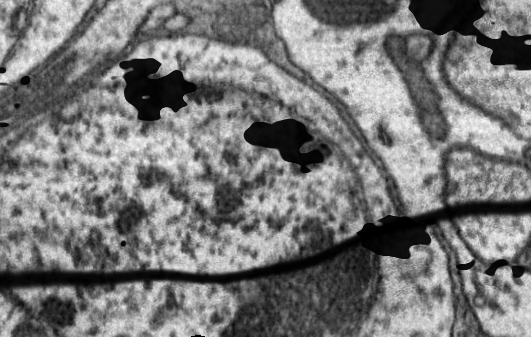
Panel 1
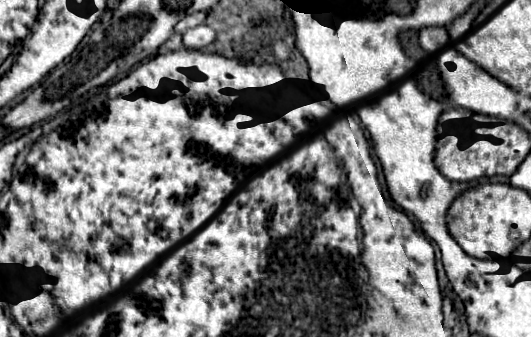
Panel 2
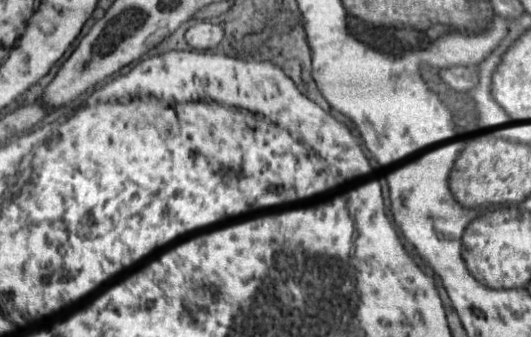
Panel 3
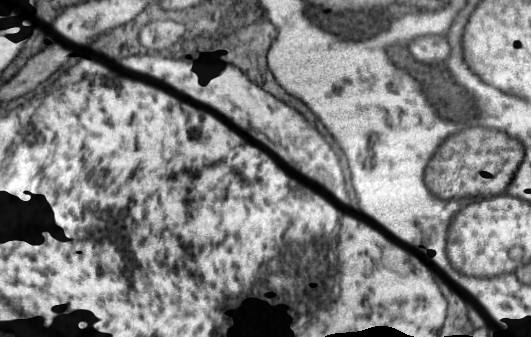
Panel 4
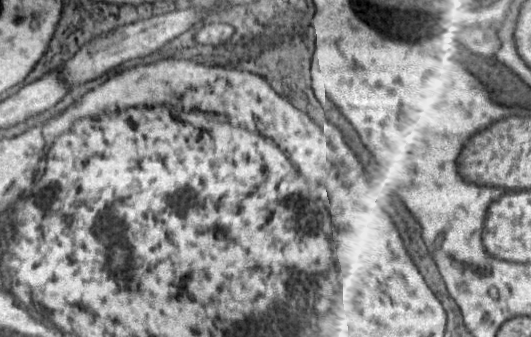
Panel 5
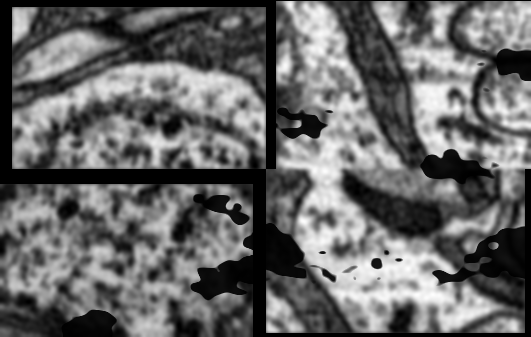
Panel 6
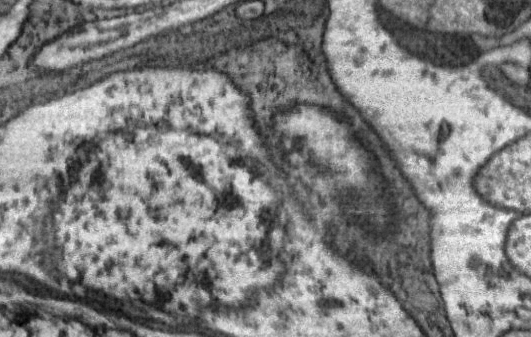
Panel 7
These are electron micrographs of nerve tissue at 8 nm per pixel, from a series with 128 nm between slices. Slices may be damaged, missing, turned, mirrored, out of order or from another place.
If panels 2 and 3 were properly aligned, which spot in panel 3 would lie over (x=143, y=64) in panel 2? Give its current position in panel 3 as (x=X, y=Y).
(x=142, y=61)

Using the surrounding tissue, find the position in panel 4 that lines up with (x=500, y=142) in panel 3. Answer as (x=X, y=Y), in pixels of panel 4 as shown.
(x=469, y=132)

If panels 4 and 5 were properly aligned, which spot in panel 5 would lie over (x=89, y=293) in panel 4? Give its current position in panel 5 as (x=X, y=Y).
(x=99, y=309)

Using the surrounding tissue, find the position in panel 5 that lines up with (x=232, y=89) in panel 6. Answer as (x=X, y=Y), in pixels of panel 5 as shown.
(x=238, y=98)

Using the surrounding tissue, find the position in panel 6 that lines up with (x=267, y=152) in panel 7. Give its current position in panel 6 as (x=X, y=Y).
(x=257, y=162)

